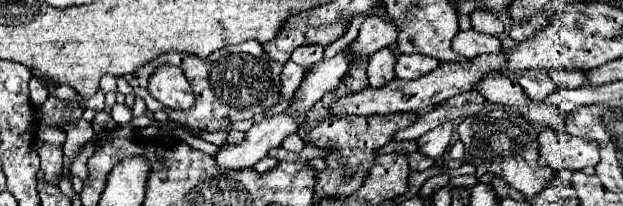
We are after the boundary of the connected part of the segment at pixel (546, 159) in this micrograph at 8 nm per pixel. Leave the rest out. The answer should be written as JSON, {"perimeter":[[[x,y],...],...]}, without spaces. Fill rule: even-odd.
{"perimeter":[[[542,130],[538,134],[540,142],[540,164],[552,166],[554,170],[582,170],[586,166],[596,166],[600,160],[600,144],[586,142],[580,136],[562,134],[556,130]]]}

